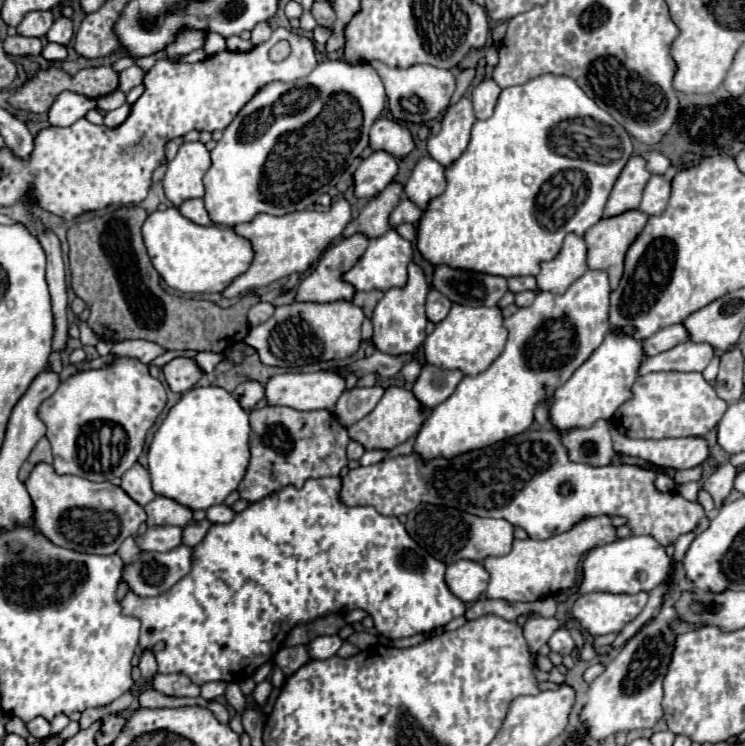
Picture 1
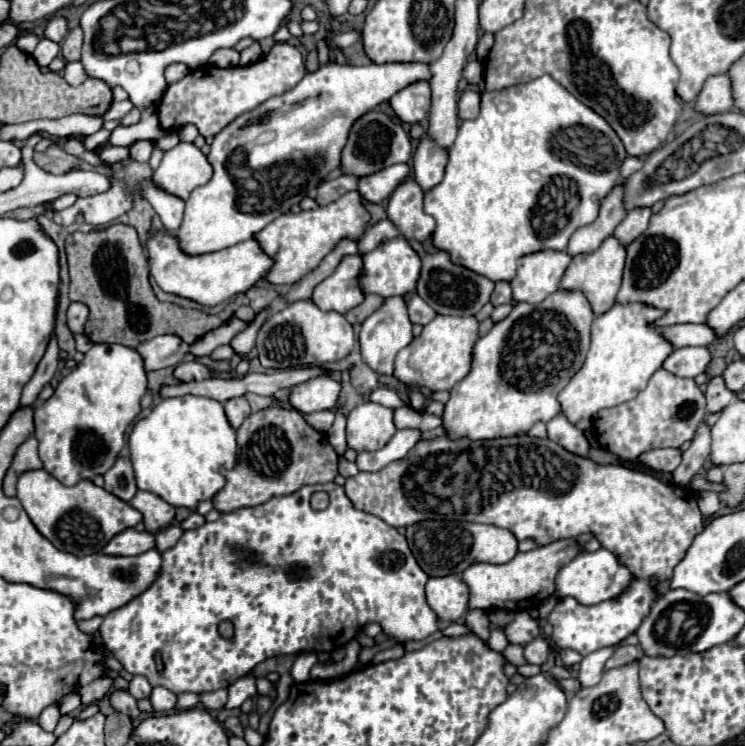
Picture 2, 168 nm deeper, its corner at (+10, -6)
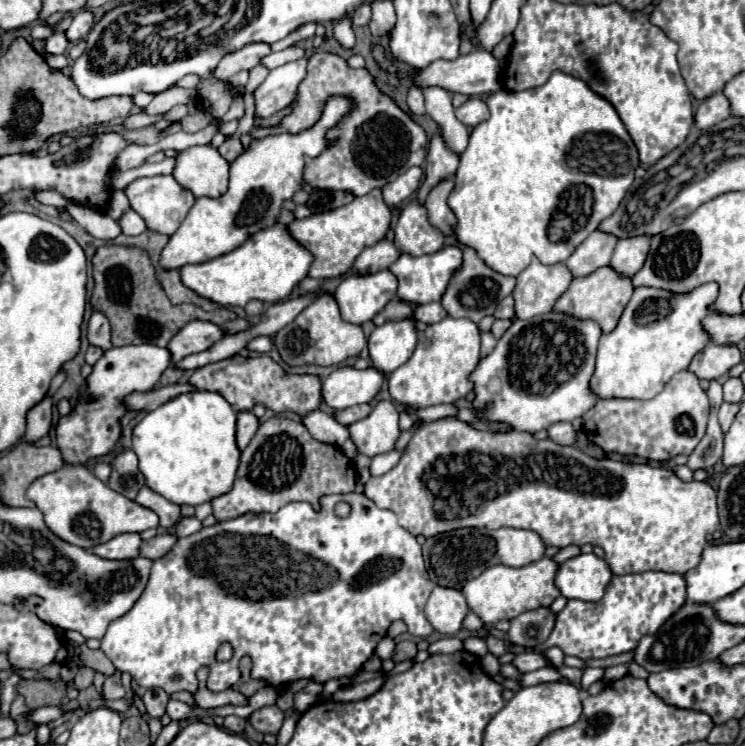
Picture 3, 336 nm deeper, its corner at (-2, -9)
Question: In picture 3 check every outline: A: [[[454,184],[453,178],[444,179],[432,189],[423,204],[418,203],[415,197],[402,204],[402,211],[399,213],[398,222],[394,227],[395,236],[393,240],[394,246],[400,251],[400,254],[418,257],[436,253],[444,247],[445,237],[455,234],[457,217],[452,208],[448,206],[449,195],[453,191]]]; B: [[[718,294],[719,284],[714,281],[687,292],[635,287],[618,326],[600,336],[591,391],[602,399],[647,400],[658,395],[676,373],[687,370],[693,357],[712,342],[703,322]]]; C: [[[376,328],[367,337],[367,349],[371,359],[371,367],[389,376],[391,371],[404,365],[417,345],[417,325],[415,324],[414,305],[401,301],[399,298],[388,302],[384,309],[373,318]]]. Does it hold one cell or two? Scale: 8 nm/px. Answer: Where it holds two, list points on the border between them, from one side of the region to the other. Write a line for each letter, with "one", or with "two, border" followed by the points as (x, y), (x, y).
A: two, border (424, 204), (427, 220), (445, 236)
B: one
C: two, border (414, 320), (404, 318), (399, 321), (387, 321), (376, 326)

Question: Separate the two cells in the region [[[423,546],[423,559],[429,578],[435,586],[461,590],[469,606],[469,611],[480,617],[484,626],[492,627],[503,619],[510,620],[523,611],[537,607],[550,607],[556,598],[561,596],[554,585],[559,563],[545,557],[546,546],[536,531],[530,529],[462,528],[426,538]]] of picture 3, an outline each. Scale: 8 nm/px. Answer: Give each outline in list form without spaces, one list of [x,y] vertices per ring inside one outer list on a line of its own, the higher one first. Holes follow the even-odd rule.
[[[462,528],[426,538],[423,546],[423,559],[429,578],[435,586],[461,590],[465,583],[479,577],[482,572],[494,565],[525,567],[545,557],[546,546],[536,531],[530,529]]]
[[[547,556],[525,567],[494,565],[482,572],[479,577],[465,583],[461,591],[469,606],[469,611],[478,615],[484,626],[492,627],[503,619],[510,622],[523,611],[534,610],[537,607],[550,607],[552,602],[561,596],[554,585],[557,567],[559,563]]]

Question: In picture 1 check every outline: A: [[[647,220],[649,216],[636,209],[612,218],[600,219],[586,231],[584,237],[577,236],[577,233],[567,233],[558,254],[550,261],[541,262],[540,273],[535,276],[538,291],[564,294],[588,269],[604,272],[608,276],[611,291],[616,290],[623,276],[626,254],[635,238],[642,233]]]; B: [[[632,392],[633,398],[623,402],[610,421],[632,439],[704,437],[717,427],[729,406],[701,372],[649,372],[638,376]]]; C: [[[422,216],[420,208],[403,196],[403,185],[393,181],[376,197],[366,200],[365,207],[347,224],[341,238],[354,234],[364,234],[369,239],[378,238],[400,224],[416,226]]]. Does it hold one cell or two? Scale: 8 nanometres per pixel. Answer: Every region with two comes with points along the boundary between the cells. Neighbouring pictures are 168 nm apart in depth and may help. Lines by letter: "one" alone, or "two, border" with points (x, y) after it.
A: two, border (583, 237), (586, 246), (585, 264), (588, 268)
B: one
C: two, border (402, 195), (389, 214), (389, 228)

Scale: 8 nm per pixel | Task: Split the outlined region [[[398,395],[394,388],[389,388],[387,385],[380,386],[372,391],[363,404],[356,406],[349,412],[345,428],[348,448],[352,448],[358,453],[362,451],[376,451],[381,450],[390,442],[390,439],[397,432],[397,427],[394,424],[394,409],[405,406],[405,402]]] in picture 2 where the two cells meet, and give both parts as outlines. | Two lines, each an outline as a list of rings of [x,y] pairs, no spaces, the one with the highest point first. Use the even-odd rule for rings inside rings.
[[[380,386],[376,390],[372,391],[369,395],[368,400],[377,404],[382,404],[382,406],[387,406],[387,408],[400,408],[405,406],[394,388],[389,388],[389,386]]]
[[[368,399],[347,415],[346,443],[358,453],[381,450],[396,432],[394,409]]]

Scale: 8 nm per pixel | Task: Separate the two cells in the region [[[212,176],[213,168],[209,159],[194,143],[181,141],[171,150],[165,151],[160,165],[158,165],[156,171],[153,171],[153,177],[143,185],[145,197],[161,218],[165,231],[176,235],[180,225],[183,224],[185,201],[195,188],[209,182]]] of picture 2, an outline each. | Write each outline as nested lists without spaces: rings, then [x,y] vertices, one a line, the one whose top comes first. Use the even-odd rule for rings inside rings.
[[[179,142],[164,153],[151,181],[164,192],[187,200],[191,192],[209,182],[213,168],[194,143]]]
[[[151,180],[143,185],[143,191],[145,191],[145,197],[148,202],[161,218],[165,231],[176,235],[180,225],[183,224],[185,200],[164,192],[164,190],[154,185]]]

